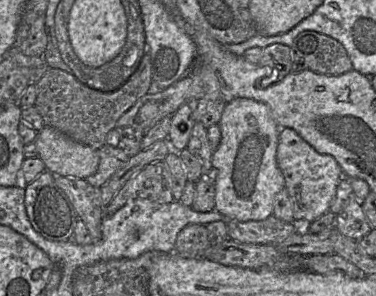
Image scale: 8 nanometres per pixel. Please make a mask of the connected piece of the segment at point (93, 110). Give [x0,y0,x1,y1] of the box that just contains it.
[34,51,152,149]

